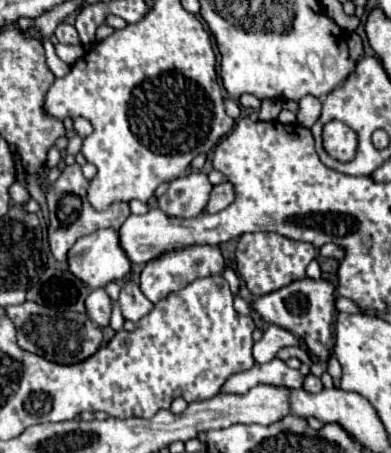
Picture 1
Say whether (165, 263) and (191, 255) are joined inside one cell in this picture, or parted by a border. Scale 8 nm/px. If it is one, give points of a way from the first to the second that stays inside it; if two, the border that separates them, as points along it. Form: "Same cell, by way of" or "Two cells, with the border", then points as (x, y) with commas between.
Same cell, by way of (180, 255)

